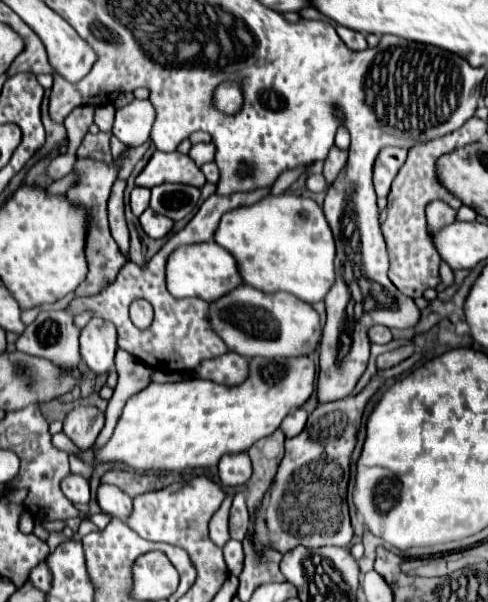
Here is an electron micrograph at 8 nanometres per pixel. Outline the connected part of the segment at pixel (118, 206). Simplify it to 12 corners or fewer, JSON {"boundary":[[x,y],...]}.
{"boundary":[[116,181],[108,201],[110,231],[128,257],[124,217],[126,181]]}

